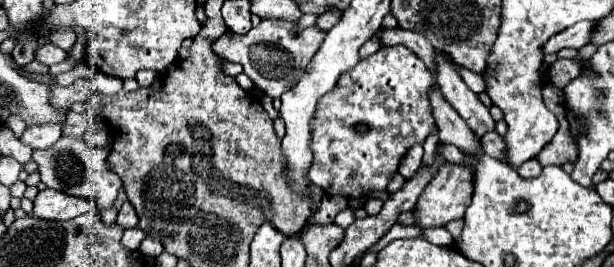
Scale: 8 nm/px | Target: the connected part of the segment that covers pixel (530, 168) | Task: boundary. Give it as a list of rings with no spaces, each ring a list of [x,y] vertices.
[[[531,158],[531,160],[527,160],[523,166],[517,168],[517,172],[519,172],[523,178],[537,178],[537,176],[541,174],[541,170],[543,170],[543,166],[539,164],[537,158]]]

